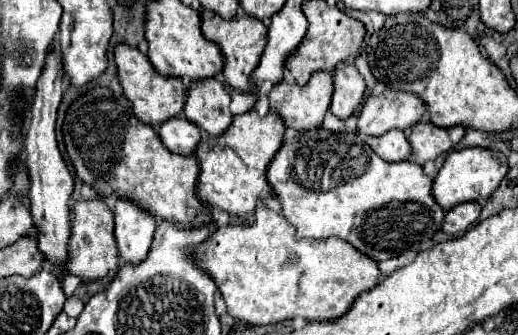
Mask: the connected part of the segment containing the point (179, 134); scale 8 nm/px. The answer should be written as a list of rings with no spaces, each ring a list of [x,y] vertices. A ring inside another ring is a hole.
[[[177,116],[177,118],[165,120],[161,124],[159,136],[161,136],[163,144],[169,146],[171,152],[189,156],[189,154],[193,154],[197,142],[201,140],[201,130],[193,122],[189,122],[187,118]]]

